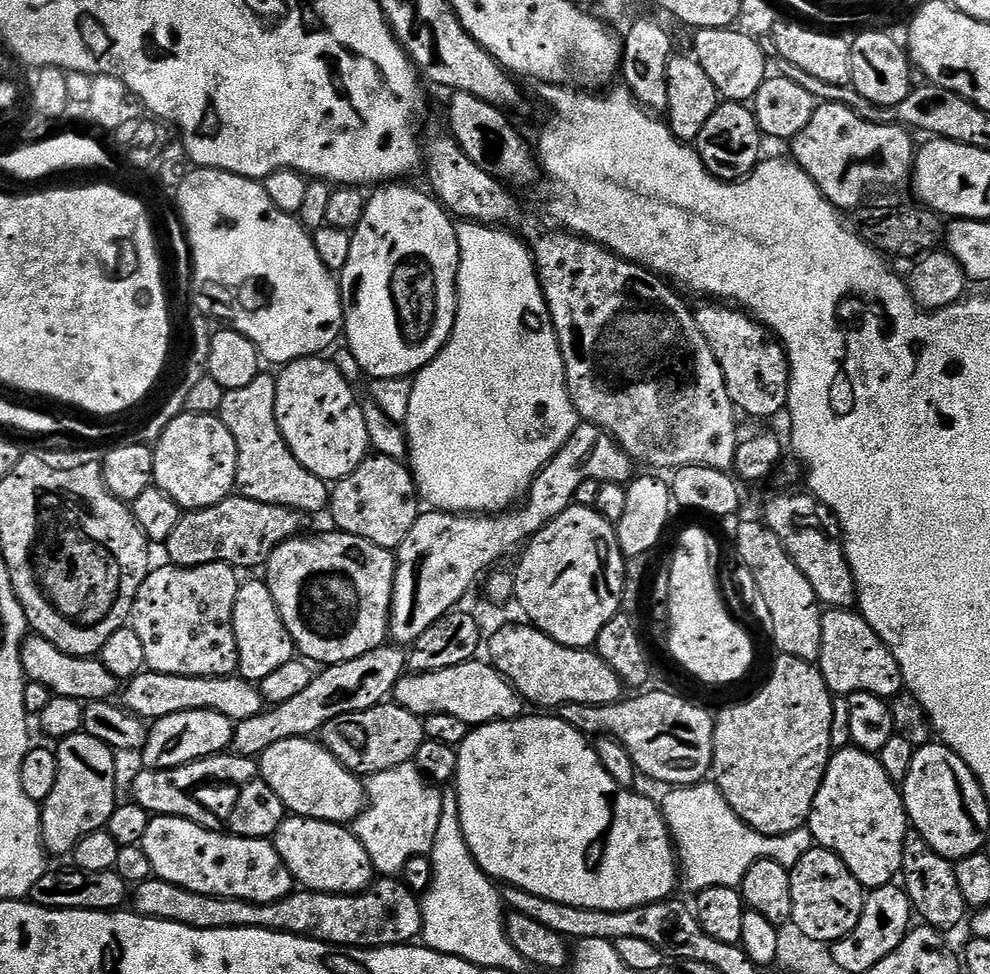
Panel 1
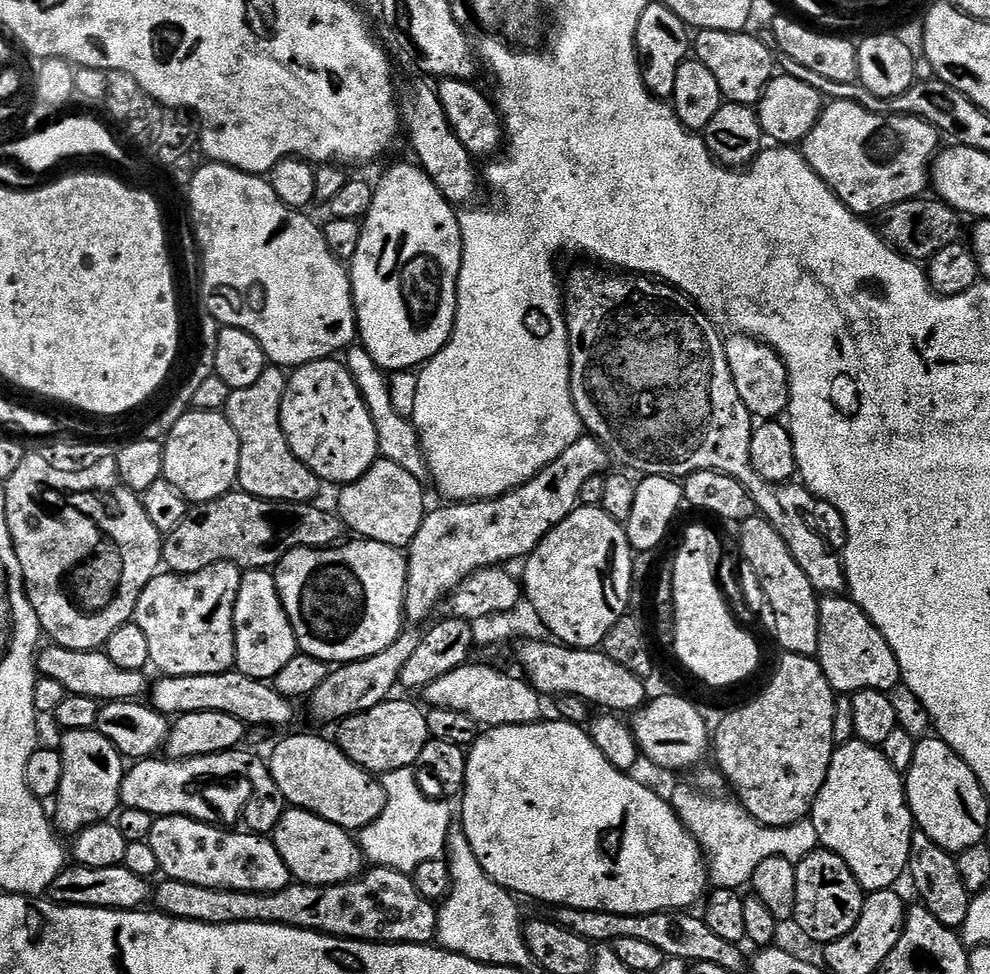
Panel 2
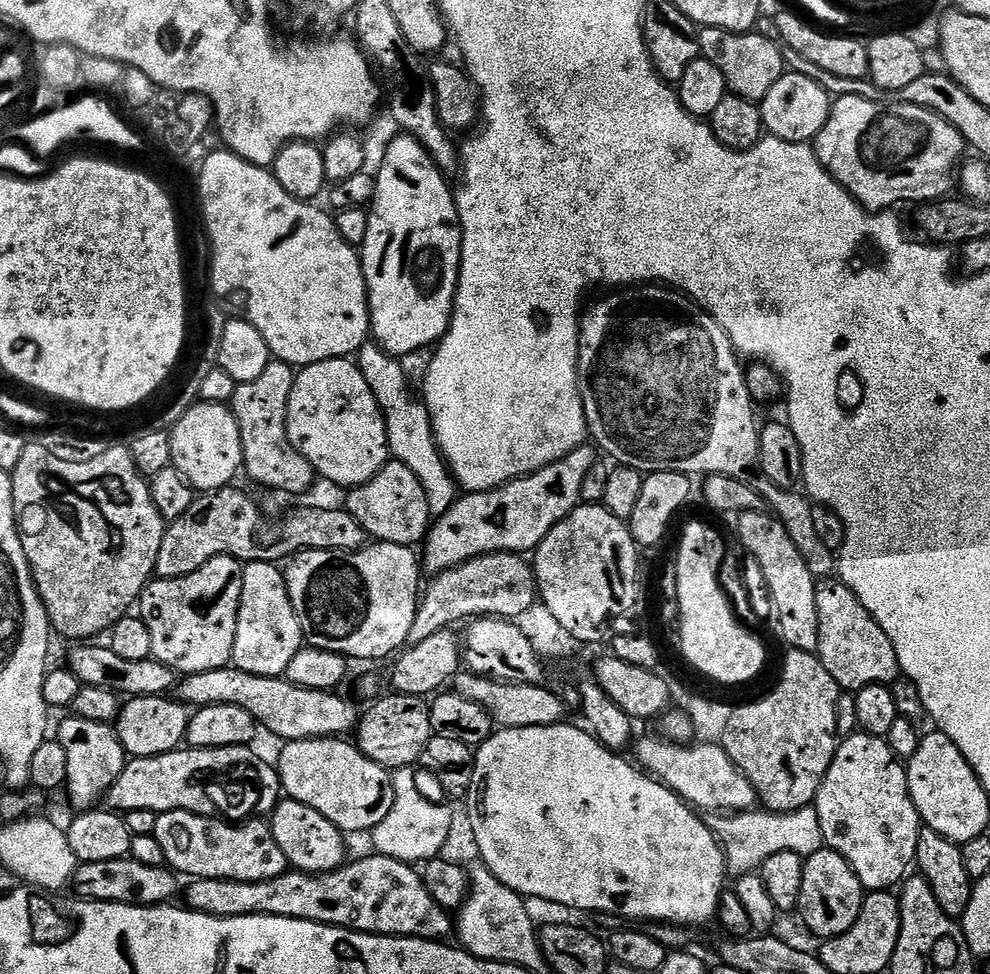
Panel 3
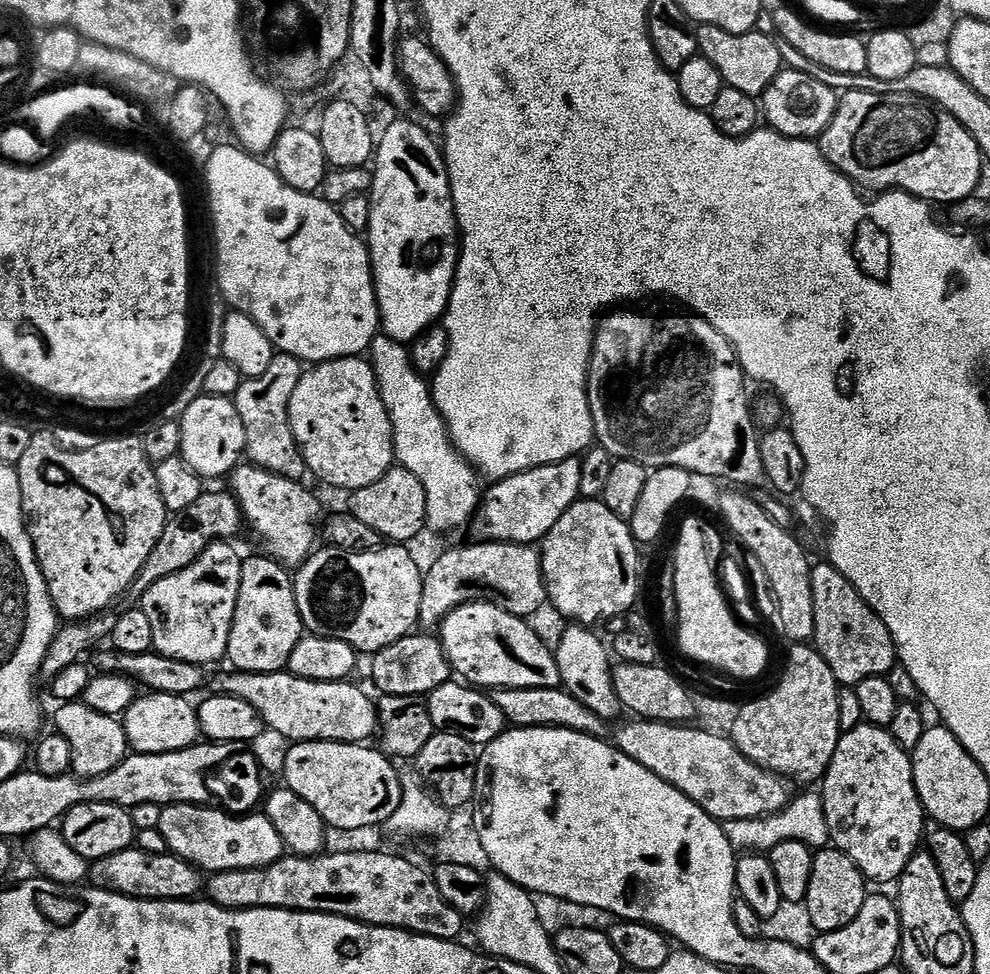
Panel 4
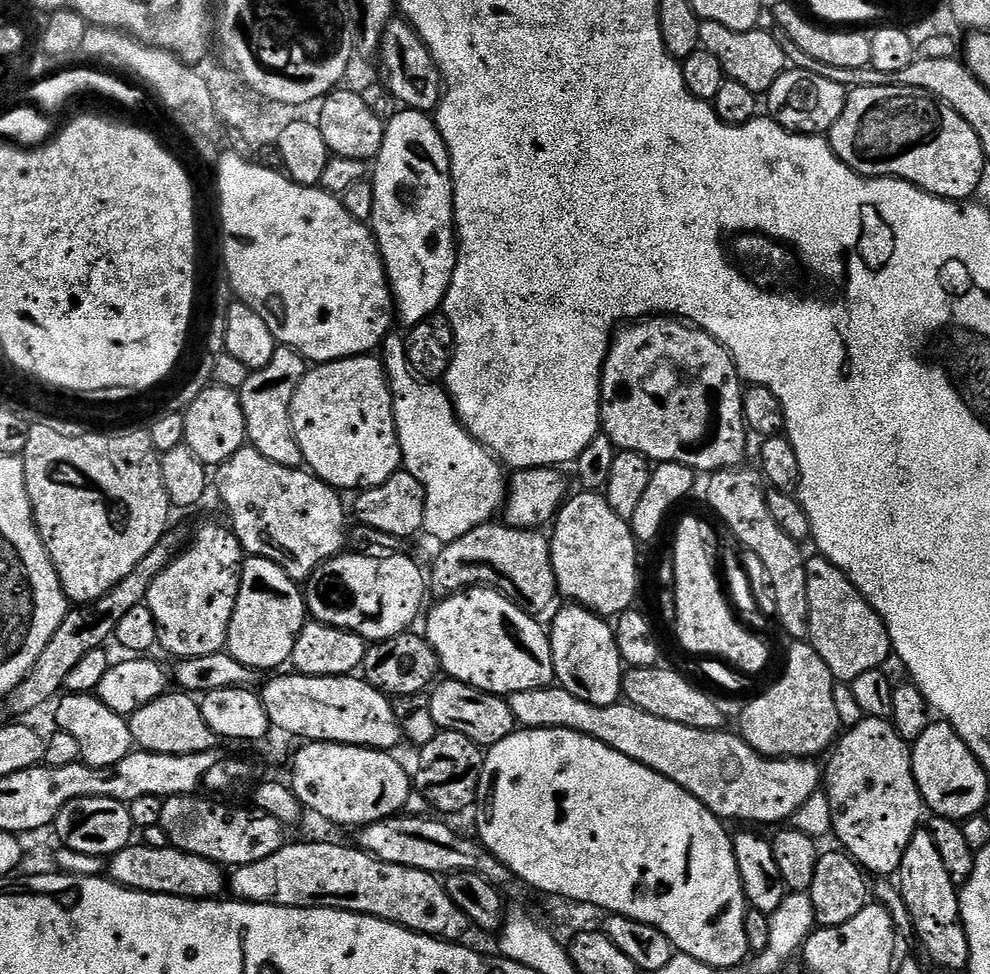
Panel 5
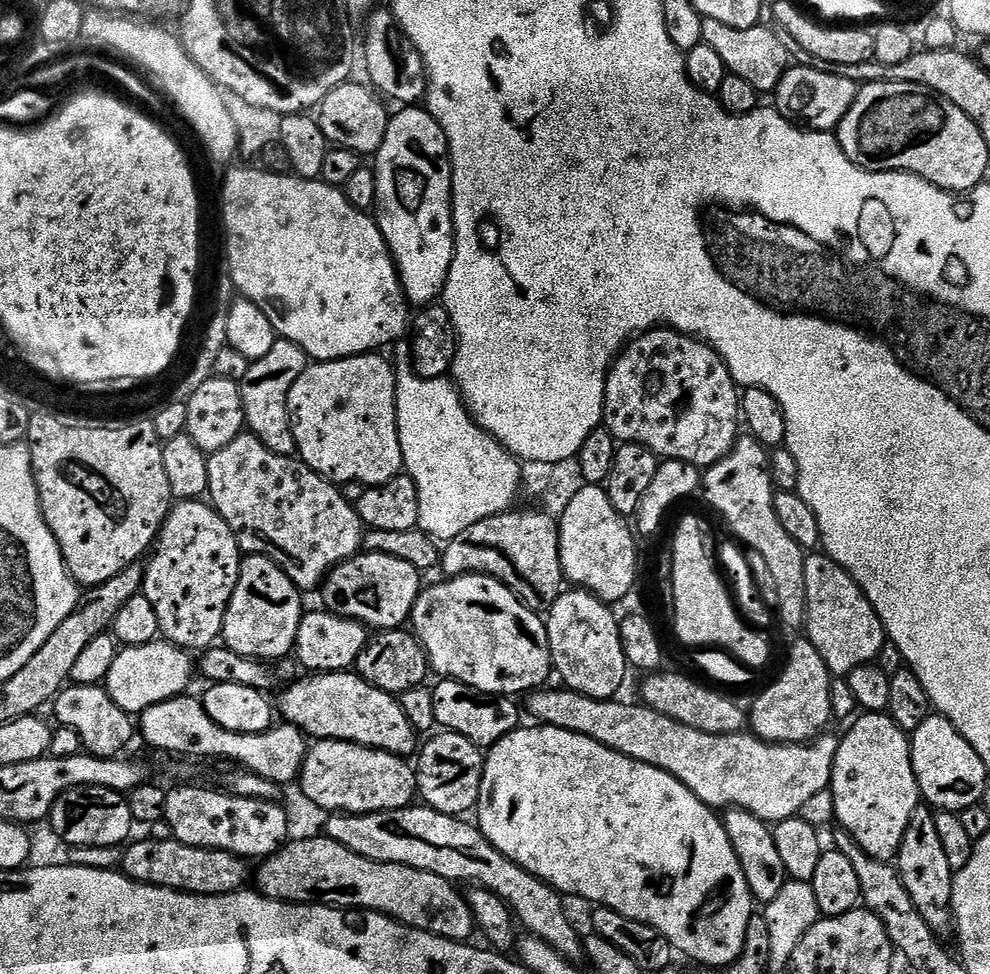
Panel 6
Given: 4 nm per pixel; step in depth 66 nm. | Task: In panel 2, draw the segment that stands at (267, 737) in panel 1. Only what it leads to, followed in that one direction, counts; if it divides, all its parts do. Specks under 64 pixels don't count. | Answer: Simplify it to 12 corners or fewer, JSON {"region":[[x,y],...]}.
{"region":[[419,631],[333,667],[310,697],[313,718],[341,722],[397,691]]}

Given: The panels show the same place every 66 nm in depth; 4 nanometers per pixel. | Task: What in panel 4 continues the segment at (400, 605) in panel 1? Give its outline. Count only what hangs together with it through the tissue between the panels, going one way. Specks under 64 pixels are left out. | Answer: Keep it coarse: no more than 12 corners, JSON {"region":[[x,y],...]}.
{"region":[[579,459],[495,481],[477,541],[535,545],[581,499]]}

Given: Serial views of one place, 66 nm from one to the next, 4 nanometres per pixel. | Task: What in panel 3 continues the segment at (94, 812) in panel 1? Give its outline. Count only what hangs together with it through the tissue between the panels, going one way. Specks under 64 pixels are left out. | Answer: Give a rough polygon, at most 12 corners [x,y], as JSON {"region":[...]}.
{"region":[[73,715],[58,733],[76,810],[107,797],[126,753],[112,724]]}

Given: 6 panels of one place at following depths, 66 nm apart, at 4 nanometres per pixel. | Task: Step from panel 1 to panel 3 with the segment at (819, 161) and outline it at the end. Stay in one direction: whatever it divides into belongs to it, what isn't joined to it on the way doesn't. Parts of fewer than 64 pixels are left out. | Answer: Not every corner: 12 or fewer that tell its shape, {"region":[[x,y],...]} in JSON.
{"region":[[837,96],[814,151],[875,214],[945,199],[965,155],[934,110]]}

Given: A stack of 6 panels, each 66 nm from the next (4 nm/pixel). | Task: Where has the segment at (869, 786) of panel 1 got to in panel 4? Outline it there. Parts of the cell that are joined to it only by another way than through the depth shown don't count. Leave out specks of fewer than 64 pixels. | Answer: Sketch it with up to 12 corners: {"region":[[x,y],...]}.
{"region":[[887,728],[841,735],[824,774],[828,838],[899,881],[926,813]]}

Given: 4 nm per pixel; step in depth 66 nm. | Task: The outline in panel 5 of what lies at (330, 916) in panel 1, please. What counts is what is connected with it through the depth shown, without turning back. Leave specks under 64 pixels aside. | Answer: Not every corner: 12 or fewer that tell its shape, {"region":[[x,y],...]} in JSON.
{"region":[[288,842],[241,864],[246,904],[357,912],[449,942],[437,873]]}

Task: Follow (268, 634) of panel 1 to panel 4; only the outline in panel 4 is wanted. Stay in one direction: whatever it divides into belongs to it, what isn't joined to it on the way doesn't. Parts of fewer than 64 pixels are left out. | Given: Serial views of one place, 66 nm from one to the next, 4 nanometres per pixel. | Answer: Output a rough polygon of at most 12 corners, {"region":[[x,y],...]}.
{"region":[[247,557],[227,663],[287,669],[305,635],[289,569]]}

